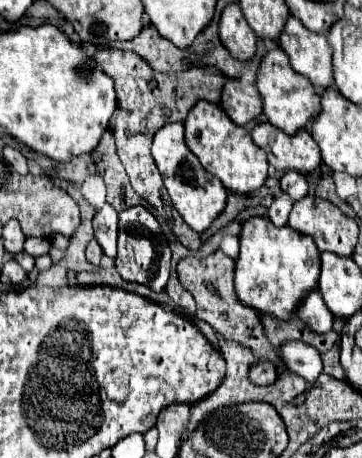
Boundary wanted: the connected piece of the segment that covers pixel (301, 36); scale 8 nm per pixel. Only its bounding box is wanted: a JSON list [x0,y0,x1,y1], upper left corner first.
[280,16,332,92]

